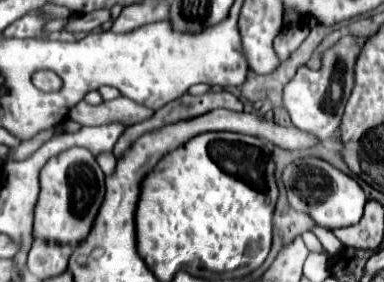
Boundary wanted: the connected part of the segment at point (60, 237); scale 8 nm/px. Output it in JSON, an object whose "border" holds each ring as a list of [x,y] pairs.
{"border":[[[71,148],[51,158],[39,174],[39,202],[35,204],[35,228],[33,236],[53,242],[67,242],[75,246],[81,242],[99,212],[105,196],[105,176],[91,152],[85,148]]]}

